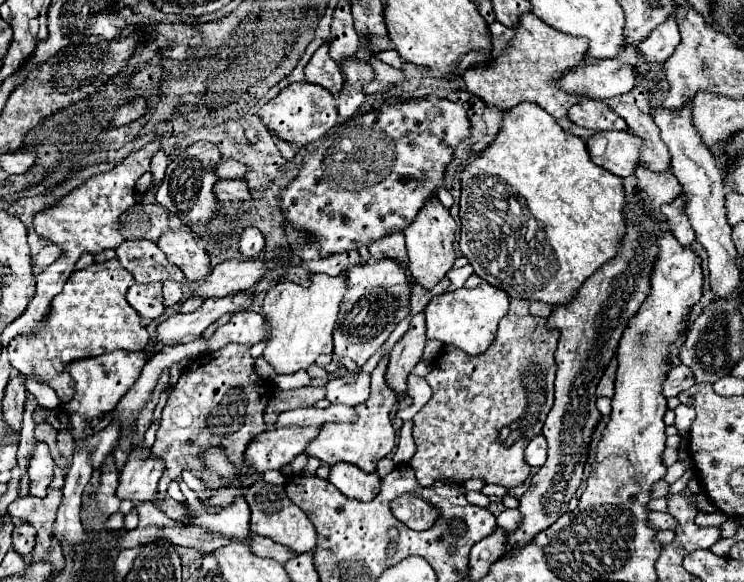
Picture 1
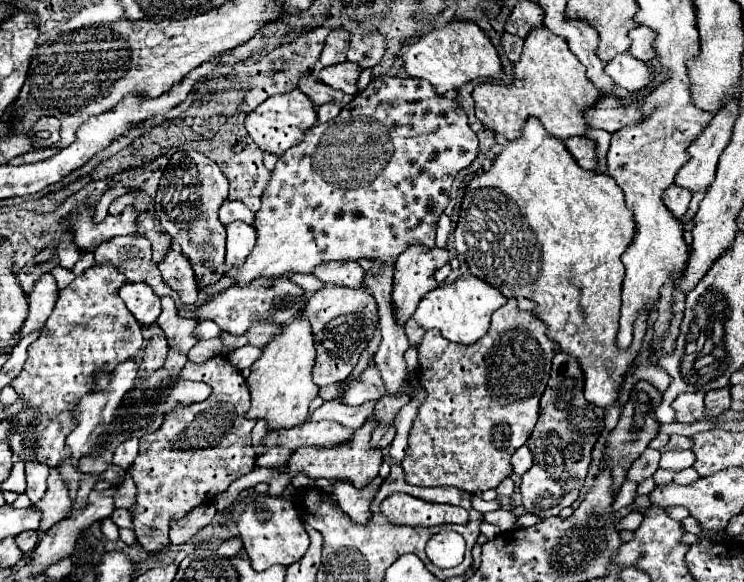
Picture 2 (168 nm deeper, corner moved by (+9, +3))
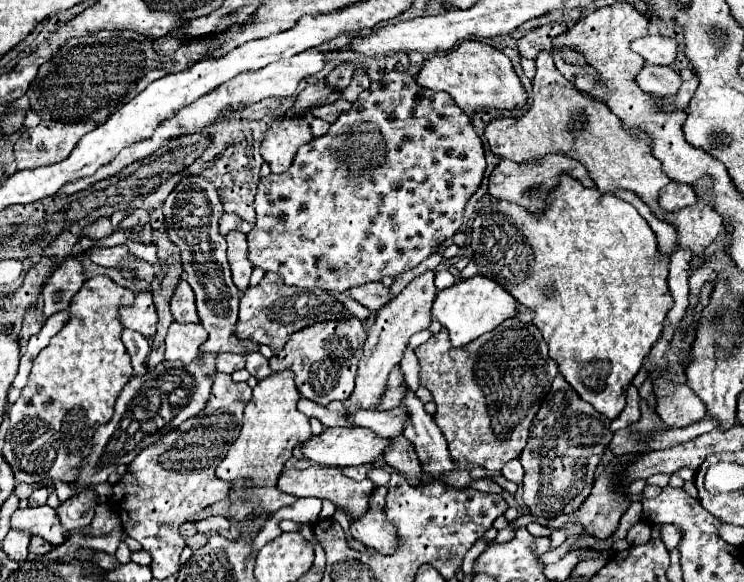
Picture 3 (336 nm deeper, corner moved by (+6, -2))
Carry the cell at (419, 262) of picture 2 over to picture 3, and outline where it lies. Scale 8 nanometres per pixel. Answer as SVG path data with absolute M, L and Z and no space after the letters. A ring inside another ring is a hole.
M433 271L423 273L421 277L415 277L389 305L385 305L367 331L367 339L363 345L363 357L357 365L357 377L355 377L355 389L351 397L347 399L347 415L351 415L357 409L377 409L381 403L381 397L387 387L387 377L395 365L403 359L403 351L409 345L409 337L417 331L429 329L431 323L431 303L437 295L437 289L433 285Z

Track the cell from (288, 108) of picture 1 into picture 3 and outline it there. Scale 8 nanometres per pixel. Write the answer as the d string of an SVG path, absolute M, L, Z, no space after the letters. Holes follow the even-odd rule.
M283 117L277 119L265 135L261 145L261 155L269 163L271 173L285 173L295 159L301 145L313 139L307 119Z

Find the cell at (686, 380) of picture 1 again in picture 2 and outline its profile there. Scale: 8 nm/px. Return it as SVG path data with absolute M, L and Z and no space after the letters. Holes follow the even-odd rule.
M640 365L638 368L632 372L632 376L628 376L625 379L621 396L618 398L618 405L620 407L625 406L625 404L629 400L630 390L632 390L633 386L639 380L645 380L651 384L654 384L660 392L664 392L668 386L670 386L670 382L672 382L672 376L664 370L664 368L660 368L658 365Z

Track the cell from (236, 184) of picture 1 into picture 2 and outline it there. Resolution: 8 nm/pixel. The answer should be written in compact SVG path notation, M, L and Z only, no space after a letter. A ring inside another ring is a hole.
M228 200L220 206L220 220L226 224L234 222L234 220L242 220L246 224L252 224L254 220L254 214L250 212L248 206L244 206L244 202L238 202L238 200Z

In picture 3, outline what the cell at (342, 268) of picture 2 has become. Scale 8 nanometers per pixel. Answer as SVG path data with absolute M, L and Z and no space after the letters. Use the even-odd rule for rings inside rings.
M365 283L361 287L353 287L349 289L349 295L359 301L363 307L367 307L369 311L379 311L383 305L387 305L393 295L389 291L389 287L385 287L383 283Z

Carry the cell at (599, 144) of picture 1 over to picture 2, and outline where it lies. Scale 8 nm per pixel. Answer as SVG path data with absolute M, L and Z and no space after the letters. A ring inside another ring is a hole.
M574 136L568 138L566 142L568 152L574 156L574 160L584 168L584 170L596 170L598 168L598 158L596 158L596 140L588 136Z

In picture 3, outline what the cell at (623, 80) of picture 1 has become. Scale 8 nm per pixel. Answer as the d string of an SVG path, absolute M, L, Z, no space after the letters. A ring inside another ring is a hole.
M645 65L643 71L637 75L637 85L657 97L671 97L681 87L681 75L673 67Z

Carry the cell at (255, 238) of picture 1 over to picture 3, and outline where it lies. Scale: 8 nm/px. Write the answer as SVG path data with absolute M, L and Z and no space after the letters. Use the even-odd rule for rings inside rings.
M231 231L225 239L227 239L227 255L233 273L233 283L241 291L245 291L249 287L249 277L253 271L253 265L247 259L247 237L241 231Z

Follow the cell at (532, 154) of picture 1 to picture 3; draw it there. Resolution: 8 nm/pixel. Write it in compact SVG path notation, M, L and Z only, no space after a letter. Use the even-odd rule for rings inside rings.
M561 175L561 183L559 187L549 193L547 197L547 209L543 213L541 219L535 219L527 209L515 205L515 203L507 203L507 201L495 201L495 207L487 213L479 213L477 219L473 221L473 231L471 231L471 251L473 251L473 261L479 265L479 273L497 281L499 285L503 285L521 305L525 305L527 309L535 311L535 319L533 325L537 325L537 329L543 333L543 339L549 345L549 355L557 361L559 365L559 373L565 377L565 381L579 393L581 399L585 399L587 403L591 403L601 415L605 415L607 419L615 419L623 409L625 409L625 393L627 387L631 385L633 377L637 375L643 359L649 355L653 343L661 337L661 331L665 327L665 315L669 313L669 309L673 307L673 297L669 293L669 285L667 285L667 275L669 275L669 255L661 255L657 251L657 239L651 231L651 227L647 225L647 221L637 213L637 209L625 201L621 201L615 195L601 195L597 189L585 189L577 179L571 179L569 175ZM545 287L553 287L553 297L547 299L543 295Z

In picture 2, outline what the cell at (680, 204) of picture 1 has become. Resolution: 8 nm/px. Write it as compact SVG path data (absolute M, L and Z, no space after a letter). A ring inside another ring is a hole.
M672 184L672 186L664 192L664 204L666 204L666 208L672 212L672 216L674 216L676 220L680 220L680 218L684 216L684 212L688 210L690 198L692 198L690 190L686 190L686 188L682 188L682 186L676 186L676 184Z

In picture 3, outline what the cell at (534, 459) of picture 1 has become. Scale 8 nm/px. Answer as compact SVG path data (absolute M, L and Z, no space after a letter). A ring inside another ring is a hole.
M513 459L513 461L505 463L505 467L501 469L501 475L503 475L505 479L509 479L509 481L513 481L513 483L519 485L519 483L523 481L523 467L521 467L519 459Z

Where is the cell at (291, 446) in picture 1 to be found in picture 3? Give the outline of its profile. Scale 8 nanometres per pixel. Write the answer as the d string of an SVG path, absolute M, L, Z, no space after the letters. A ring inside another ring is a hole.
M363 427L325 429L323 435L303 443L303 455L321 465L363 465L375 463L387 447L387 439Z

